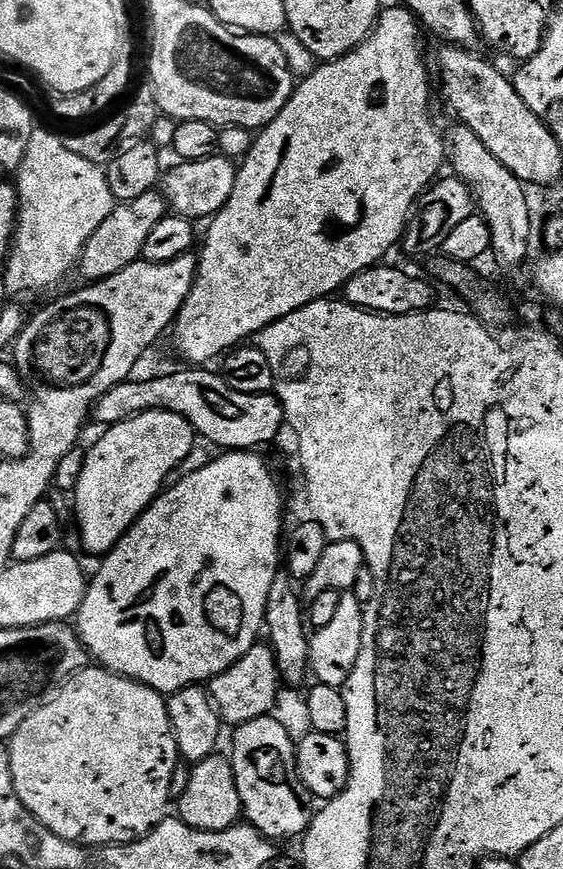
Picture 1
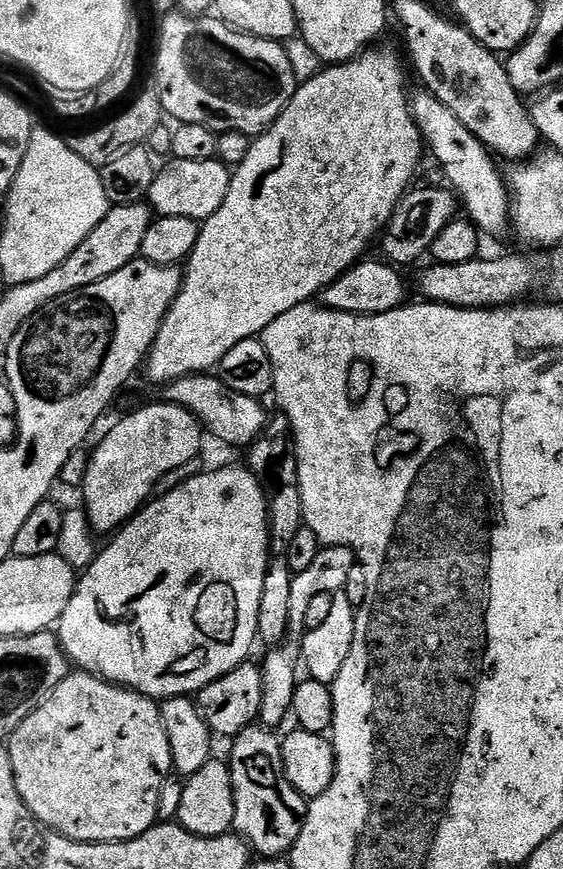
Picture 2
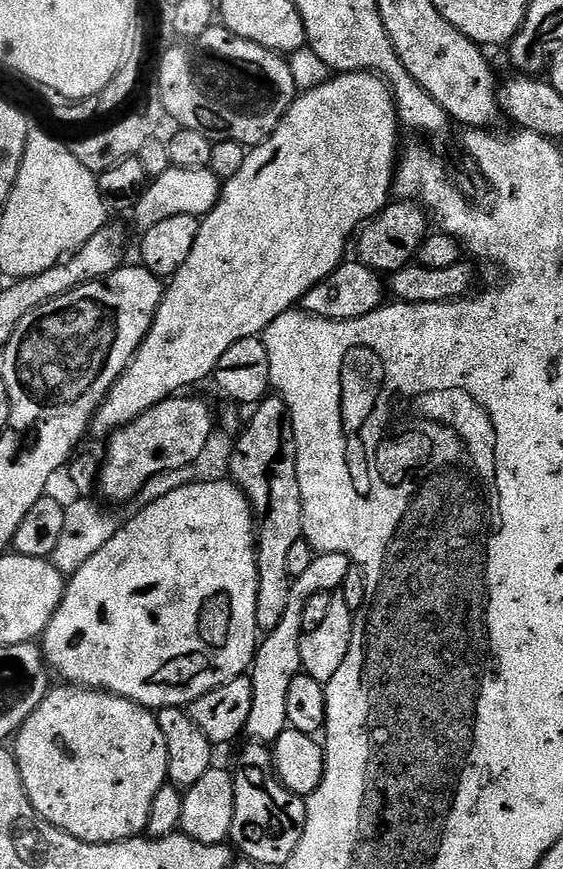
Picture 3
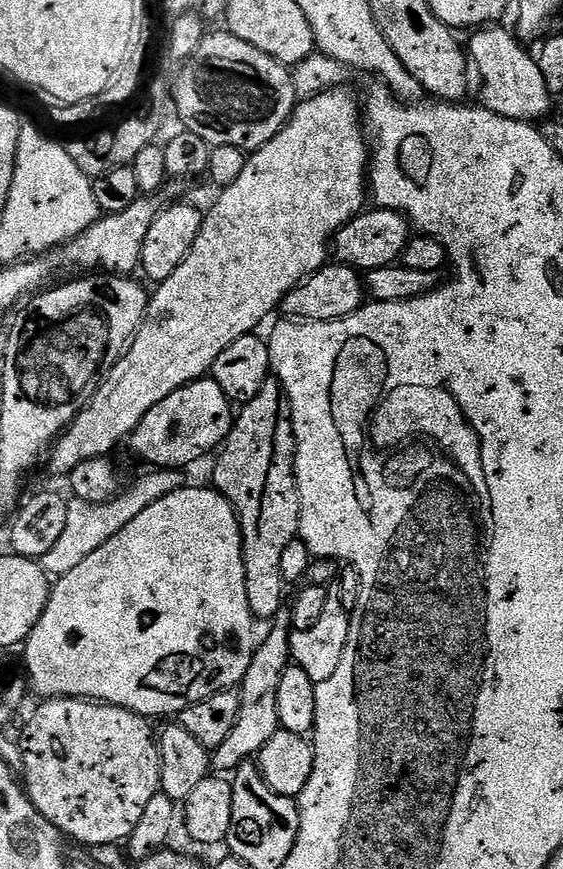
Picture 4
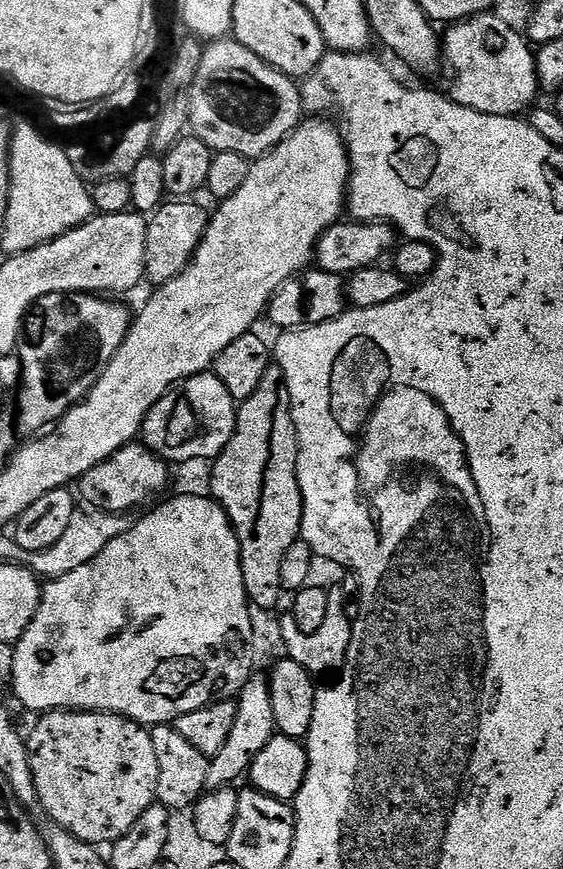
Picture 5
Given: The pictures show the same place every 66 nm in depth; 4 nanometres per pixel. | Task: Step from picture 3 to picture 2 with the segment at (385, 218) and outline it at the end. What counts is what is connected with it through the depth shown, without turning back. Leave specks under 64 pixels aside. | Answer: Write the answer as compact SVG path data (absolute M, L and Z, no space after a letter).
M416 186L405 192L390 218L388 227L382 233L382 241L384 240L382 256L387 263L393 266L414 263L423 252L425 255L431 249L434 238L438 238L438 234L442 234L442 230L446 230L446 226L457 219L458 197L455 192L444 188Z

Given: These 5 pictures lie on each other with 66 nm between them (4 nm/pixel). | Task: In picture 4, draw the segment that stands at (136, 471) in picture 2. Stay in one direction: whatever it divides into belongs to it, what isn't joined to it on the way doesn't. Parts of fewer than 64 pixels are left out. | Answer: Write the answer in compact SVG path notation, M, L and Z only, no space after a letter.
M201 378L162 398L132 431L130 445L153 469L184 470L187 464L202 459L207 452L215 453L223 445L233 419L234 405L226 398L222 386L211 378Z

